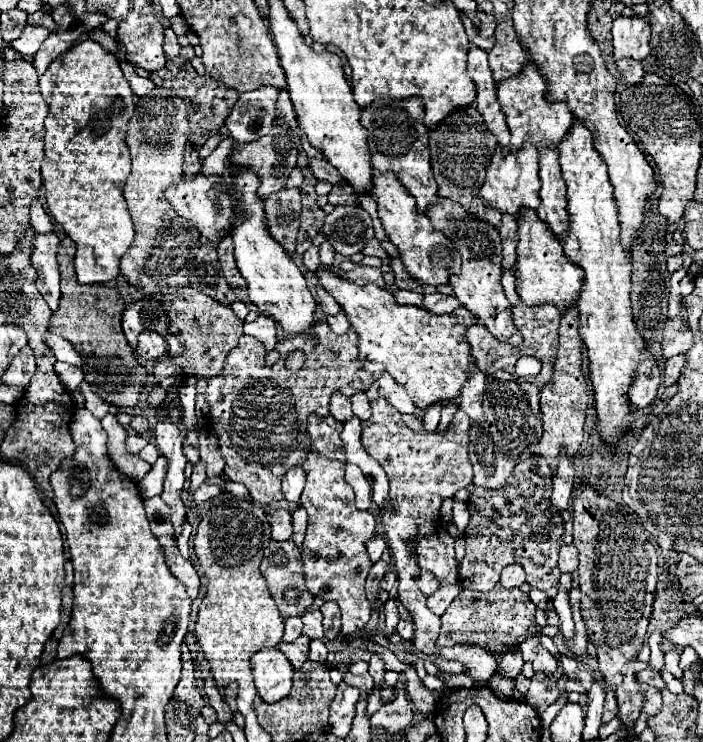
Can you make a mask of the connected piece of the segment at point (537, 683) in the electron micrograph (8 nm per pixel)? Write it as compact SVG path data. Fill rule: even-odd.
M534 673L530 689L526 693L526 701L536 709L538 715L544 713L548 705L558 699L558 685L546 673Z

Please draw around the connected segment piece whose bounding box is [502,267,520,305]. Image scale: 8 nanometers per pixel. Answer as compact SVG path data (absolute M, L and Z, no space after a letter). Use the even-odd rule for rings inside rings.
M510 267L510 269L504 271L504 275L502 275L502 285L504 285L504 291L506 291L508 301L510 301L512 305L520 303L520 297L518 297L518 293L516 293L516 283L514 283L514 267Z

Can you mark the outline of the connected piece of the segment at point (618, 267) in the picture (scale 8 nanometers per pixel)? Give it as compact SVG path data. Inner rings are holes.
M572 121L566 137L558 145L562 177L568 189L568 229L558 237L566 257L584 269L584 283L578 297L580 309L580 339L584 341L590 357L590 379L596 397L598 431L604 441L614 441L628 429L630 401L628 387L632 385L638 367L654 359L638 335L632 321L630 307L630 255L620 243L618 209L614 189L606 173L604 159L596 153L592 133L578 121Z

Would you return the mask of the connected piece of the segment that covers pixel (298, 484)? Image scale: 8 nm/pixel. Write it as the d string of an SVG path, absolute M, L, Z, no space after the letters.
M292 467L284 479L282 479L282 493L284 493L284 499L286 501L292 501L292 503L298 503L300 495L302 495L302 489L304 489L304 483L306 483L306 477L304 477L304 469L302 467Z

